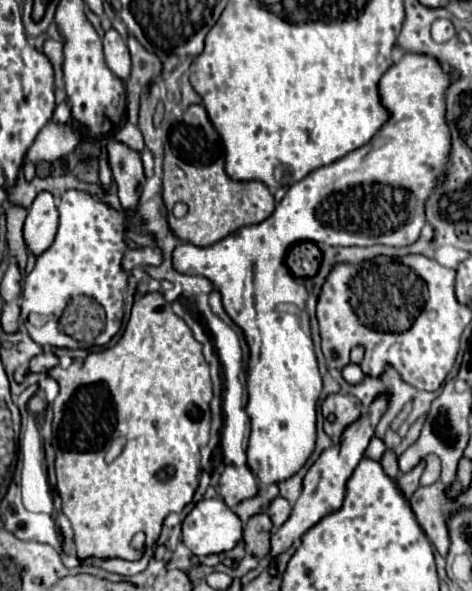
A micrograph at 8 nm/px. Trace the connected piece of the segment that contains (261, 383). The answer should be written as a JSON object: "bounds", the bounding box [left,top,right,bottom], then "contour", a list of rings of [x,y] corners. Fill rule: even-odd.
{"bounds":[173,52,453,484],"contour":[[[407,52],[397,64],[393,64],[383,78],[379,80],[379,94],[381,94],[381,102],[383,106],[387,106],[391,110],[391,118],[389,122],[371,138],[369,144],[349,152],[347,156],[339,158],[337,162],[329,164],[329,166],[321,166],[317,170],[313,170],[309,176],[305,176],[303,180],[299,180],[297,184],[293,184],[285,198],[277,204],[275,212],[261,224],[253,224],[253,226],[245,226],[233,234],[229,234],[227,238],[211,244],[211,246],[195,246],[189,242],[179,244],[173,250],[173,268],[181,274],[199,274],[205,276],[213,282],[213,286],[221,292],[223,298],[223,308],[229,314],[229,318],[243,330],[245,342],[249,346],[249,362],[247,362],[247,392],[249,392],[249,402],[245,406],[249,418],[251,418],[251,436],[249,436],[249,446],[247,446],[247,466],[251,468],[251,472],[257,476],[259,482],[263,484],[273,484],[273,482],[281,482],[291,478],[311,456],[313,448],[315,448],[315,404],[317,398],[321,394],[321,376],[317,370],[317,358],[313,352],[313,340],[311,340],[311,330],[309,330],[309,316],[305,312],[305,302],[307,302],[307,290],[305,286],[297,284],[296,277],[290,272],[285,265],[285,254],[289,247],[295,242],[303,242],[303,240],[311,240],[311,242],[321,242],[321,244],[331,244],[331,246],[375,246],[375,244],[385,244],[385,246],[411,246],[419,240],[423,226],[427,224],[425,218],[425,202],[427,196],[431,196],[435,192],[435,184],[439,184],[439,180],[447,174],[447,164],[449,164],[449,156],[451,156],[451,130],[447,124],[447,106],[445,106],[445,94],[447,88],[453,84],[453,74],[445,72],[443,66],[439,64],[439,60],[435,60],[433,56],[427,54],[415,54],[415,52]]]}

